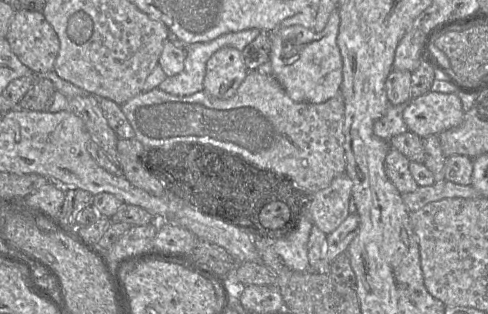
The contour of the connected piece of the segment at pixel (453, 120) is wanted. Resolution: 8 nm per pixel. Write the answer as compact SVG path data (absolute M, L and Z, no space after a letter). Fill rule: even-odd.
M429 91L413 98L403 112L408 131L421 138L458 127L464 120L465 112L456 93Z

